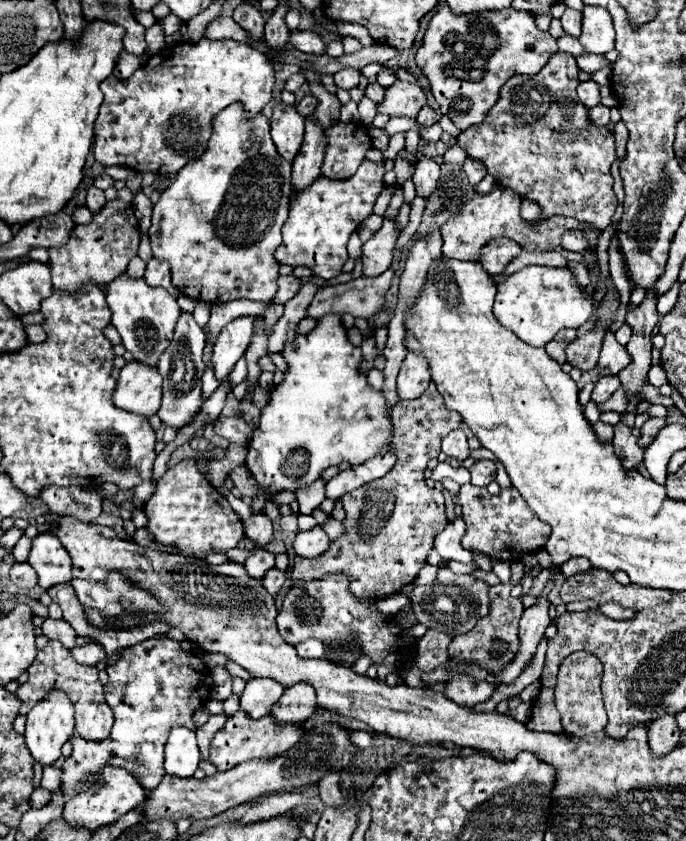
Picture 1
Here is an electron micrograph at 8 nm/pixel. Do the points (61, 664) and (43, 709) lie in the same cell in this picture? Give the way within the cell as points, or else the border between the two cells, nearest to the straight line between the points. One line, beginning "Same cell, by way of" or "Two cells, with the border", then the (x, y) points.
Two cells, with the border (32, 707), (54, 688), (63, 690), (75, 706), (75, 731)

